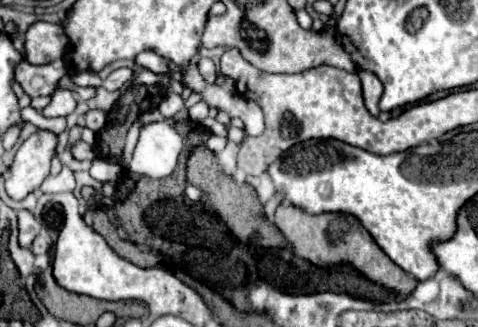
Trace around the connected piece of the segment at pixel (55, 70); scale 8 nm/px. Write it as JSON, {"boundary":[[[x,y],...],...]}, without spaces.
{"boundary":[[[56,59],[50,65],[36,67],[30,63],[20,63],[16,67],[16,81],[22,85],[24,93],[30,97],[52,95],[58,81],[68,75],[68,67],[64,59]]]}

